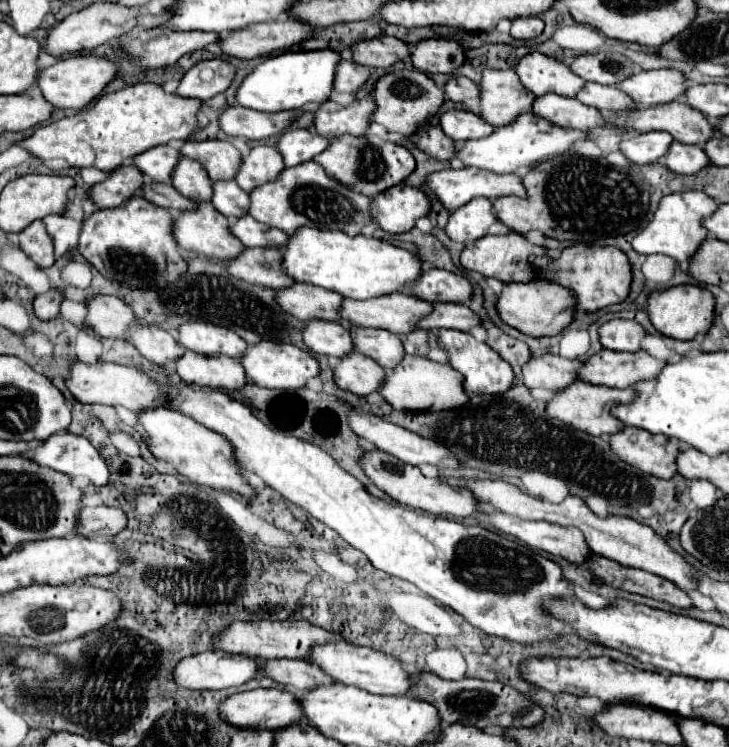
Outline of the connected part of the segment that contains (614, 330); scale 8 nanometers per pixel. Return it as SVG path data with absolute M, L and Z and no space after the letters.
M612 319L604 323L598 333L602 347L612 351L638 351L640 339L646 335L646 331L636 321L628 319Z

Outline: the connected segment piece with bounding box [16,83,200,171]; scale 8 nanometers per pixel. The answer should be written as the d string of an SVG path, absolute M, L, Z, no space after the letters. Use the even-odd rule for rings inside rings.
M136 83L120 91L100 95L90 107L84 107L72 117L38 127L30 137L18 141L16 145L42 161L60 157L76 169L96 167L100 171L108 171L116 169L116 165L124 159L130 159L150 147L188 139L196 129L198 109L200 101L196 99L164 93L154 83Z

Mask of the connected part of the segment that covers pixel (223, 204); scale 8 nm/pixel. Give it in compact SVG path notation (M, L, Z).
M212 181L212 205L224 217L242 217L248 209L248 193L236 181Z

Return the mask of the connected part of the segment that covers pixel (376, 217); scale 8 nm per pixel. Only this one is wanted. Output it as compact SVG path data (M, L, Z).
M400 183L372 199L370 217L386 233L406 233L414 227L416 219L428 213L428 209L430 201L420 189Z

